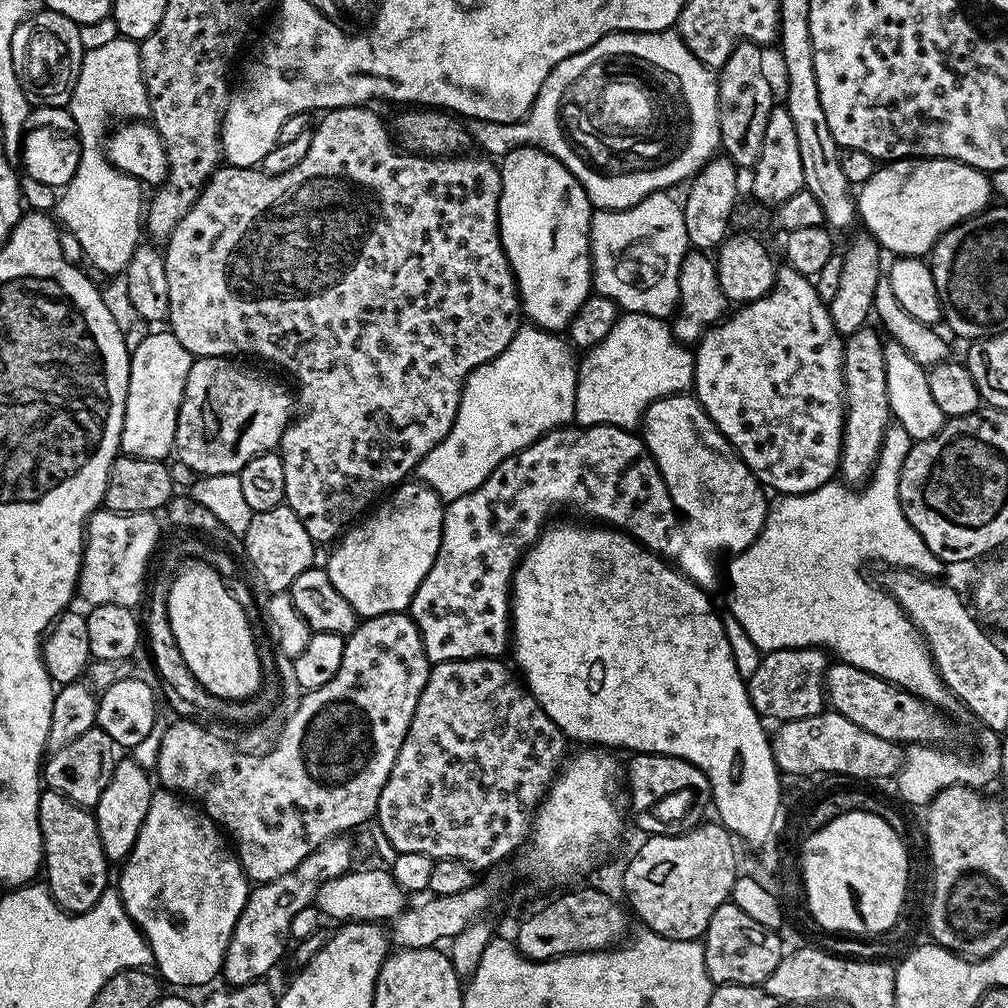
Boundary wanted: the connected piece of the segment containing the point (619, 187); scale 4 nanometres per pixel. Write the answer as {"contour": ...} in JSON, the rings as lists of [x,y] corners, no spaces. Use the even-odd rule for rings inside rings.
{"contour":[[[676,31],[666,32],[612,32],[609,36],[604,36],[594,46],[558,62],[554,70],[542,82],[538,90],[538,98],[532,103],[532,109],[523,120],[518,120],[514,124],[497,124],[495,126],[486,120],[468,120],[466,127],[473,145],[476,144],[489,157],[502,158],[507,152],[514,151],[515,148],[531,146],[542,148],[553,156],[555,160],[560,160],[576,176],[576,180],[586,190],[588,203],[593,209],[623,209],[635,206],[642,202],[648,195],[655,192],[672,190],[675,184],[683,185],[691,181],[692,177],[713,159],[714,153],[720,148],[720,127],[718,126],[718,90],[716,89],[716,76],[713,69],[706,67],[682,42],[682,38]],[[604,52],[636,52],[636,56],[648,56],[648,60],[656,60],[656,64],[664,64],[664,68],[672,68],[680,80],[684,80],[684,92],[688,92],[688,104],[692,104],[692,144],[688,144],[688,152],[676,160],[676,164],[668,164],[668,168],[660,168],[660,172],[644,172],[644,176],[620,176],[620,180],[604,180],[604,176],[596,176],[596,172],[588,172],[572,152],[568,152],[568,144],[560,140],[560,128],[556,128],[556,100],[560,100],[560,92],[564,92],[564,84],[584,68],[584,64],[592,64],[596,56],[604,56]]]}

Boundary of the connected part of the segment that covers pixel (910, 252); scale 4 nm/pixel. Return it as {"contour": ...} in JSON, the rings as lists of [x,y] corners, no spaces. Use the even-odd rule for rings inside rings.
{"contour":[[[925,156],[881,163],[876,173],[859,185],[856,207],[859,223],[868,227],[867,235],[875,238],[885,253],[893,252],[896,258],[924,258],[941,234],[984,211],[993,200],[989,173],[957,160]]]}

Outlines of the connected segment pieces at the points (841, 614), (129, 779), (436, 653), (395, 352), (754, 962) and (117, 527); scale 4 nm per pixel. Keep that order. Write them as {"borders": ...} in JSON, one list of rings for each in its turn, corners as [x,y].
{"borders":[[[[889,423],[882,438],[880,453],[872,475],[866,482],[868,508],[852,508],[853,489],[843,482],[824,484],[813,492],[797,496],[777,495],[769,503],[758,538],[746,550],[735,553],[726,568],[728,608],[736,624],[748,635],[748,640],[761,653],[787,648],[823,648],[845,664],[853,664],[891,684],[905,688],[910,694],[948,710],[954,697],[940,677],[928,645],[911,618],[900,608],[900,603],[888,595],[883,587],[871,584],[860,573],[867,560],[881,560],[881,565],[908,568],[929,578],[939,577],[942,565],[939,558],[930,554],[930,546],[922,542],[922,534],[910,526],[898,498],[898,478],[902,462],[910,454],[913,440],[898,423]]],[[[124,758],[117,759],[114,774],[110,782],[106,782],[102,798],[98,798],[94,815],[98,826],[98,838],[102,838],[102,850],[109,862],[127,860],[134,842],[138,842],[138,830],[142,830],[142,822],[146,822],[146,810],[150,810],[150,798],[154,791],[153,777],[149,773],[148,776],[144,773],[142,765]]],[[[603,424],[602,426],[565,426],[555,428],[552,432],[545,432],[533,444],[526,446],[521,452],[515,452],[513,456],[506,458],[499,464],[490,474],[490,478],[486,478],[486,482],[482,482],[482,486],[478,486],[478,490],[474,490],[470,494],[462,494],[462,498],[451,501],[444,509],[442,538],[438,546],[438,554],[434,558],[434,566],[430,566],[426,578],[422,578],[422,582],[418,586],[418,590],[414,594],[410,605],[410,615],[420,631],[420,637],[428,655],[429,665],[450,662],[451,660],[500,658],[505,655],[503,652],[507,653],[509,651],[512,575],[516,572],[516,565],[519,564],[520,557],[535,544],[546,525],[553,519],[553,517],[551,518],[552,512],[558,511],[559,508],[577,508],[582,515],[589,516],[589,518],[584,517],[589,521],[599,522],[601,525],[623,530],[633,540],[643,544],[645,548],[656,553],[656,555],[665,558],[678,558],[682,554],[684,547],[690,543],[690,537],[682,523],[682,517],[677,512],[674,502],[670,498],[670,490],[658,470],[656,459],[648,453],[648,447],[645,446],[643,439],[635,431]]],[[[357,106],[355,108],[333,108],[325,111],[321,115],[324,117],[321,118],[320,125],[314,128],[312,132],[310,150],[306,150],[306,158],[302,158],[302,162],[298,162],[298,166],[294,166],[277,176],[269,176],[259,167],[233,168],[231,166],[221,166],[217,168],[212,173],[212,177],[208,179],[208,183],[205,184],[203,190],[200,191],[200,197],[196,199],[194,206],[182,218],[182,222],[178,222],[178,226],[168,237],[166,247],[163,249],[166,286],[170,289],[170,306],[168,307],[166,324],[172,336],[178,338],[178,342],[182,342],[182,346],[186,346],[186,350],[191,356],[194,358],[201,356],[226,356],[229,358],[257,356],[258,359],[269,360],[270,363],[285,368],[290,375],[296,376],[296,384],[300,387],[300,396],[298,392],[299,415],[295,417],[293,423],[288,425],[288,429],[284,432],[278,445],[278,451],[282,458],[282,470],[286,470],[284,503],[288,505],[290,510],[294,510],[294,514],[298,514],[302,526],[306,526],[306,534],[310,534],[313,542],[320,546],[327,545],[329,543],[327,540],[333,539],[332,541],[335,541],[349,525],[359,521],[385,493],[405,483],[415,473],[416,468],[420,465],[420,459],[430,450],[434,450],[434,446],[438,446],[438,442],[442,442],[442,438],[446,438],[446,434],[452,428],[454,418],[458,414],[460,395],[470,373],[478,366],[498,358],[498,354],[502,354],[502,350],[506,350],[506,346],[510,346],[514,334],[522,326],[522,309],[520,297],[516,290],[516,278],[512,275],[512,267],[506,258],[504,247],[500,241],[499,167],[483,155],[480,155],[480,157],[472,156],[473,154],[457,154],[451,158],[445,158],[442,156],[421,156],[403,151],[394,143],[393,133],[390,131],[386,120],[384,124],[383,118],[378,113],[371,112],[370,109],[371,107],[368,106]]],[[[731,902],[718,906],[718,910],[714,910],[714,918],[710,918],[710,926],[702,937],[706,974],[716,986],[763,985],[764,980],[770,978],[770,974],[774,974],[774,966],[778,966],[780,957],[785,955],[786,948],[780,945],[780,935],[779,931],[754,922],[754,918],[748,917]]],[[[97,510],[92,513],[84,538],[79,599],[84,599],[88,606],[113,604],[130,609],[135,609],[136,603],[145,599],[150,561],[157,551],[156,543],[160,540],[160,524],[156,519],[158,516],[155,512],[122,514]]]]}

